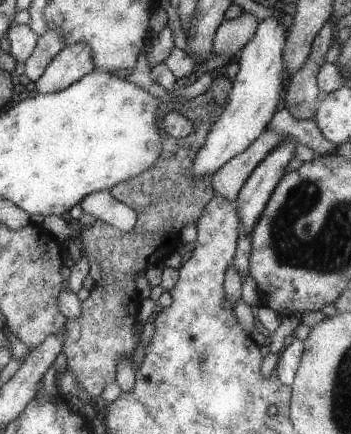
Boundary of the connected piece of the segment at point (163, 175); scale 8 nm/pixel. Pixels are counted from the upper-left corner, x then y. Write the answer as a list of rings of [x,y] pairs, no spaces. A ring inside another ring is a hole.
[[[222,74],[211,79],[210,86],[196,97],[160,101],[155,111],[155,129],[161,137],[161,151],[155,163],[108,190],[113,199],[135,211],[135,226],[131,231],[123,232],[96,220],[87,230],[81,229],[79,238],[75,238],[85,257],[97,261],[100,277],[89,290],[89,297],[79,303],[79,317],[65,321],[62,353],[66,356],[67,368],[90,399],[98,397],[107,385],[116,381],[117,361],[121,357],[131,358],[139,342],[135,323],[142,298],[135,287],[135,275],[144,273],[148,267],[175,252],[181,242],[180,229],[189,223],[195,224],[195,219],[199,219],[203,207],[214,195],[210,177],[193,179],[189,165],[203,145],[211,123],[223,111],[229,87],[229,78]],[[170,111],[180,113],[191,122],[193,131],[184,139],[174,139],[162,128],[163,116]]]

